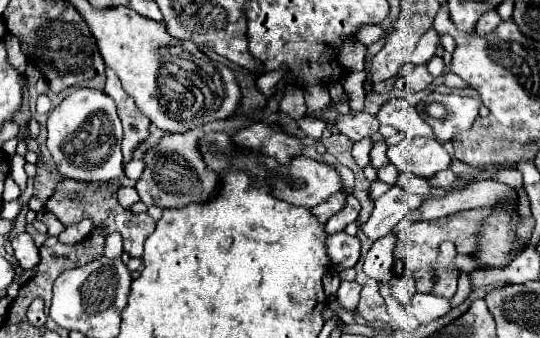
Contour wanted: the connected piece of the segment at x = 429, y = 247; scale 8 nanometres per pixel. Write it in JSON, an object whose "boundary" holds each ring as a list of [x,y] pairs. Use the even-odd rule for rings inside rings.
{"boundary":[[[481,208],[481,210],[461,210],[461,212],[455,212],[455,214],[449,214],[441,220],[435,220],[435,222],[417,222],[417,224],[411,224],[409,228],[405,228],[401,234],[399,234],[399,244],[395,248],[395,274],[401,276],[401,274],[407,274],[415,280],[417,284],[417,290],[419,292],[431,292],[433,290],[433,284],[435,284],[435,274],[433,274],[433,262],[437,260],[439,256],[439,244],[443,240],[451,240],[457,248],[459,254],[465,254],[465,256],[473,256],[479,252],[479,242],[477,242],[477,234],[483,226],[483,220],[493,214],[493,208]]]}

